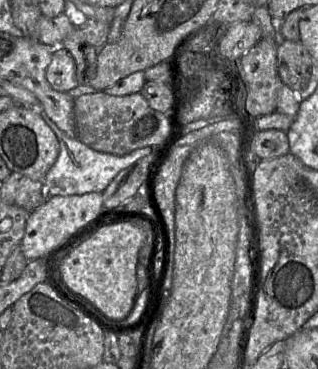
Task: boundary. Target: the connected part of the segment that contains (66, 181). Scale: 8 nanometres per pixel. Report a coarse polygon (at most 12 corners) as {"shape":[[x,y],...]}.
{"shape":[[39,111],[60,145],[42,195],[102,193],[121,170],[153,153],[98,152]]}

